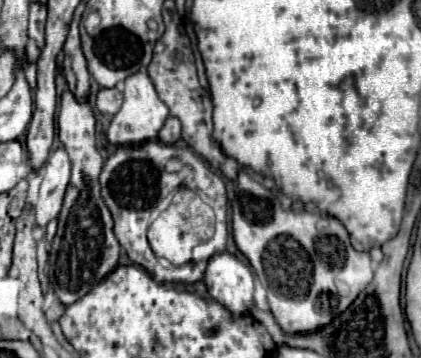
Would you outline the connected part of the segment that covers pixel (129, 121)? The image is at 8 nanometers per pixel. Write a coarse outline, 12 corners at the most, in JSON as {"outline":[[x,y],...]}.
{"outline":[[146,72],[124,82],[106,136],[116,146],[152,140],[168,118]]}

